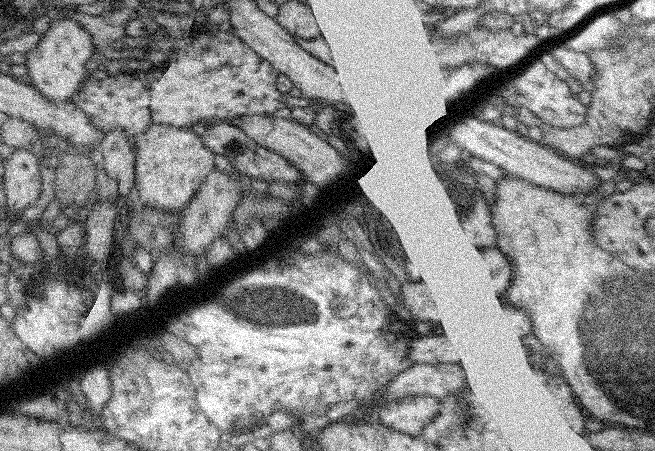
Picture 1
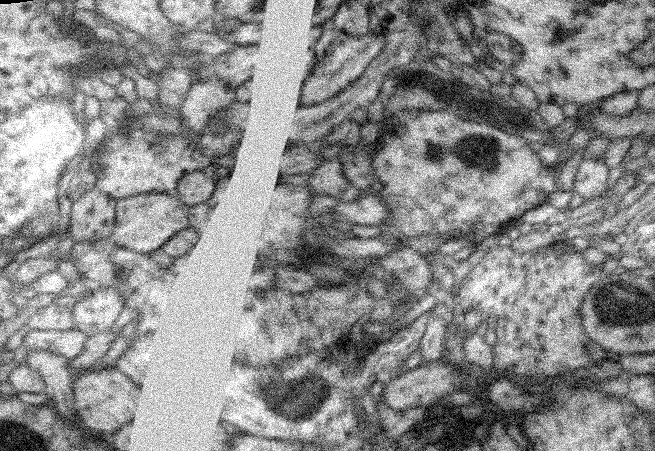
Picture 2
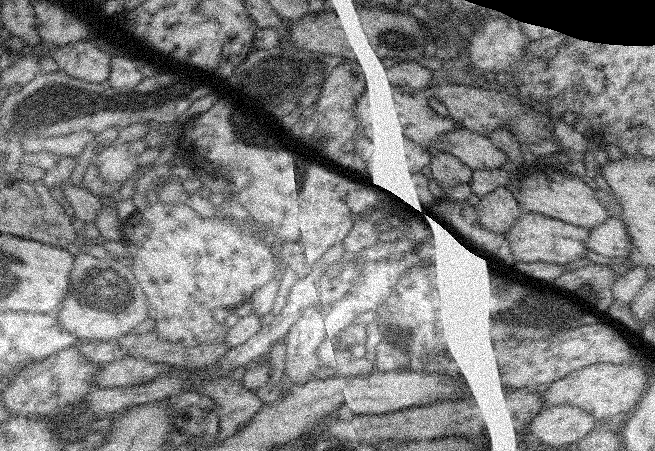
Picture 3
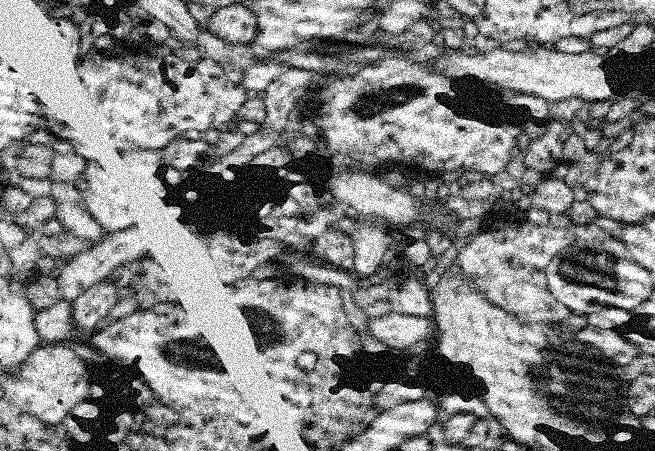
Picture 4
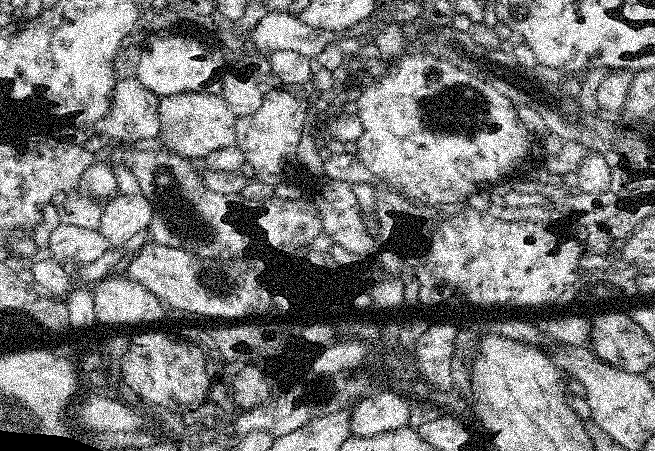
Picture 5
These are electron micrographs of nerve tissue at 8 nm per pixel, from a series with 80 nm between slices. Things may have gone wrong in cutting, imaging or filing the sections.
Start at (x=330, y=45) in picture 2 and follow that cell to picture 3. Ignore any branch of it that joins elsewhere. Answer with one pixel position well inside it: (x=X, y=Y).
(x=406, y=111)

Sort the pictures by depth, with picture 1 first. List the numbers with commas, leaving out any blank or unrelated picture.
1, 4, 2, 5, 3

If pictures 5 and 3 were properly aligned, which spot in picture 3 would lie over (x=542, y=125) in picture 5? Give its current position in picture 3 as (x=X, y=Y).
(x=179, y=112)

